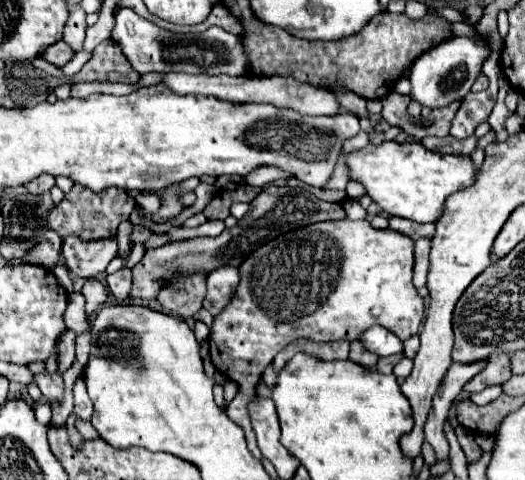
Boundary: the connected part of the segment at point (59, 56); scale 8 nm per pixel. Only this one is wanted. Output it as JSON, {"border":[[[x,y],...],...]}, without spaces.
{"border":[[[57,41],[57,43],[49,45],[45,51],[39,53],[39,57],[47,59],[49,63],[53,63],[53,65],[57,65],[57,67],[63,67],[67,61],[71,61],[73,55],[75,55],[75,53],[71,51],[71,47],[69,47],[65,41]]]}

